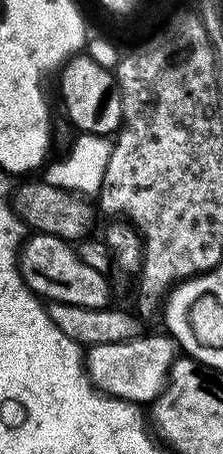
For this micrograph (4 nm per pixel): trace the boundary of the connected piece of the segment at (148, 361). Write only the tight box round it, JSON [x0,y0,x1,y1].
[85,334,179,406]

